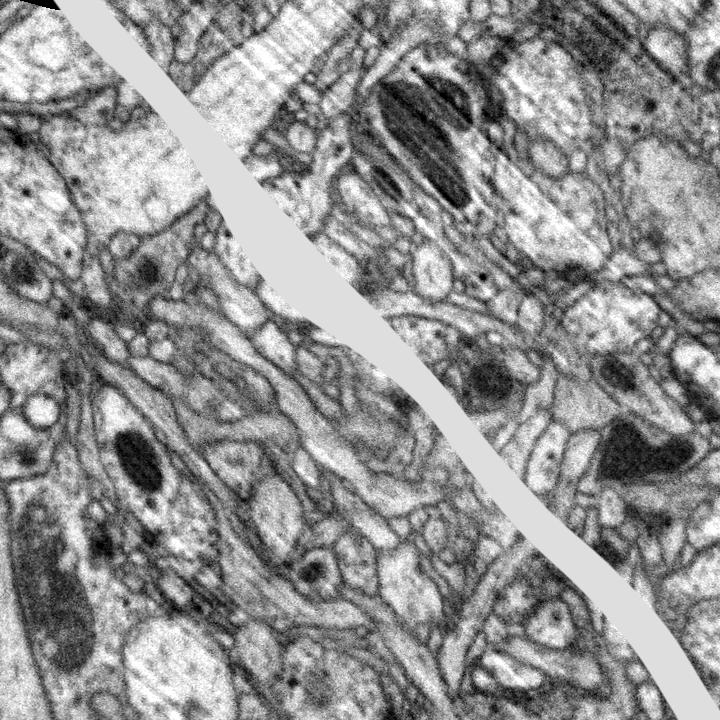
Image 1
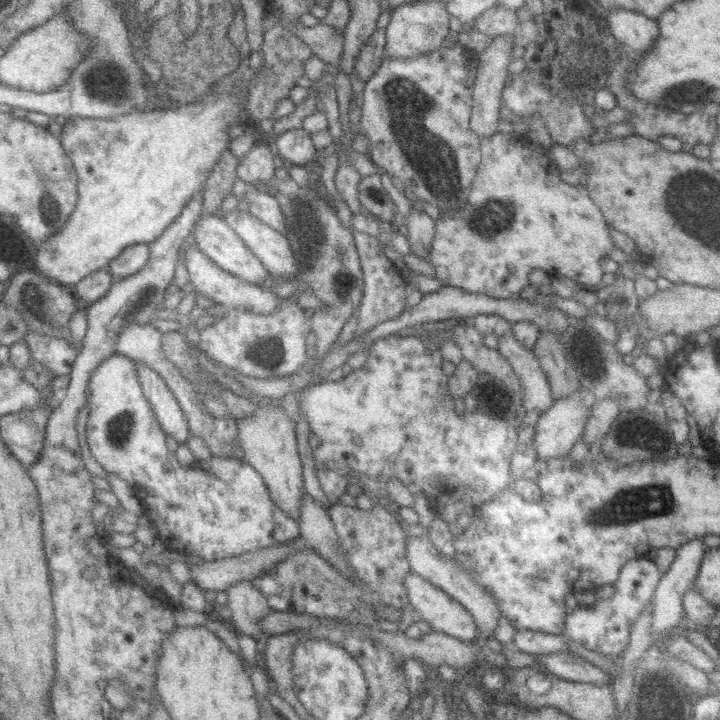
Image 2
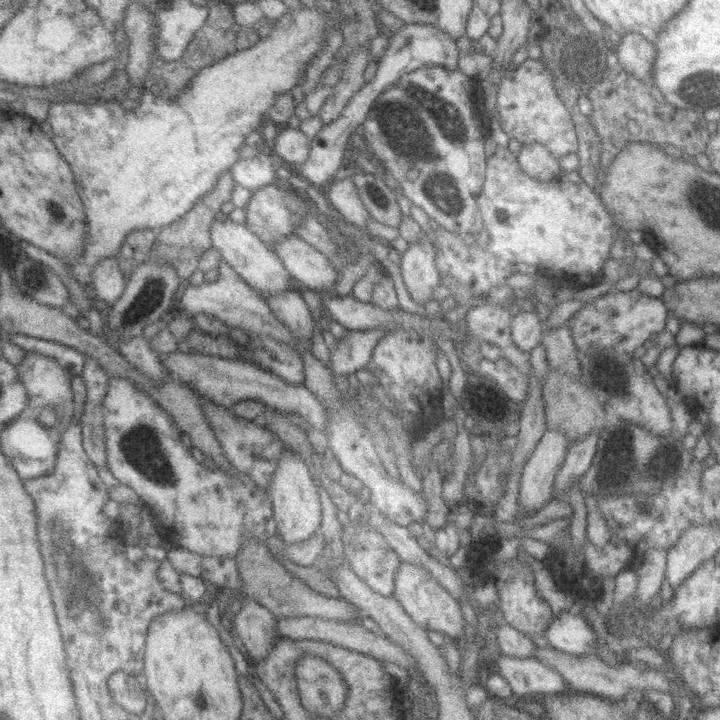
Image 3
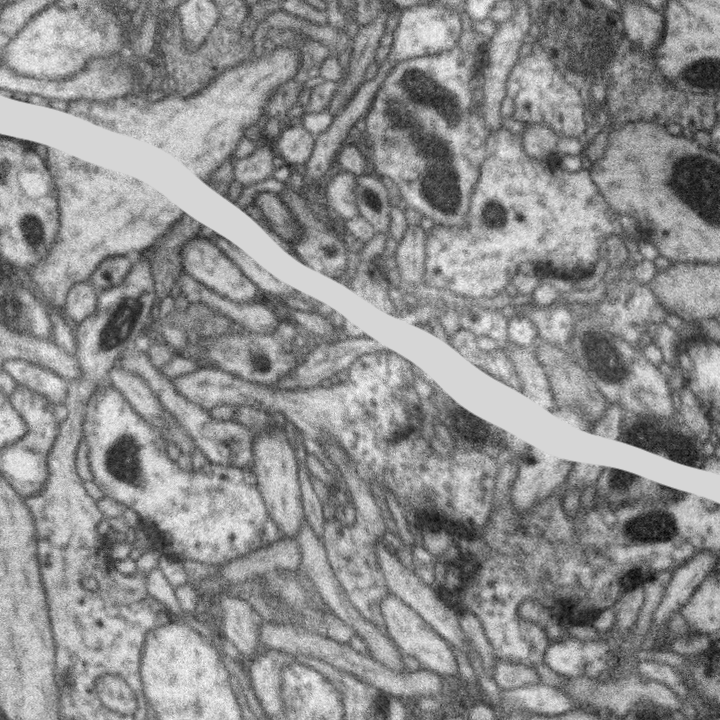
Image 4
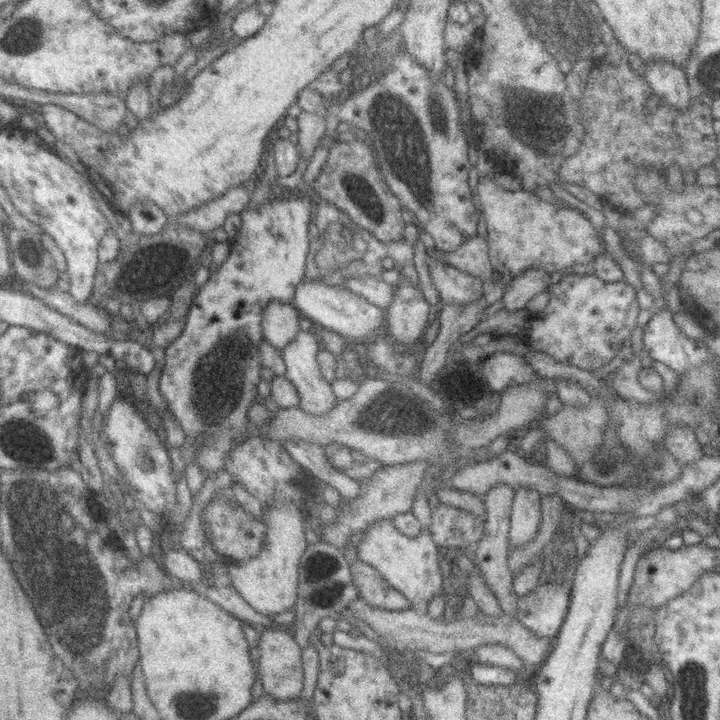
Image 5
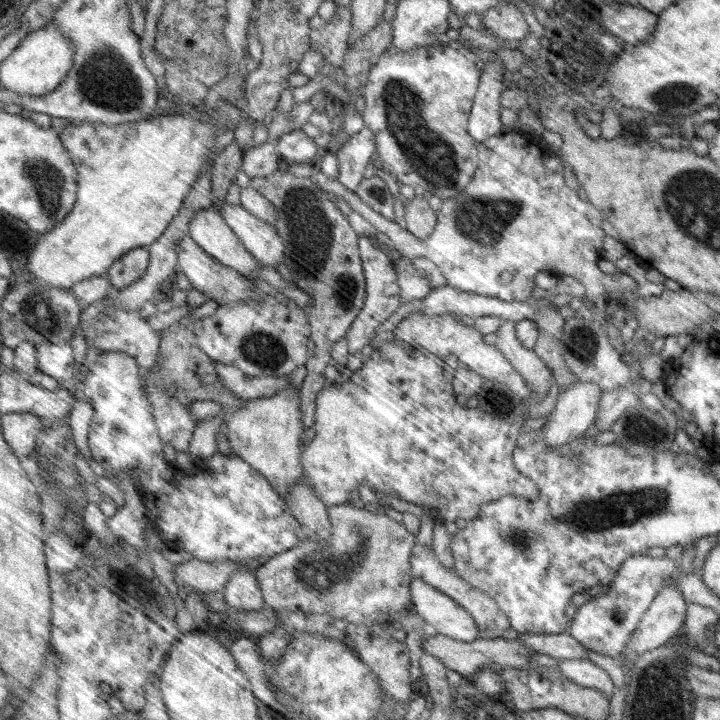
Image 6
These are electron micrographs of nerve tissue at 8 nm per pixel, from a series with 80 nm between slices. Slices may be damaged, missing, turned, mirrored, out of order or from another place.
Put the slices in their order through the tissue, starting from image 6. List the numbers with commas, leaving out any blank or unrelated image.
6, 2, 4, 3, 1, 5

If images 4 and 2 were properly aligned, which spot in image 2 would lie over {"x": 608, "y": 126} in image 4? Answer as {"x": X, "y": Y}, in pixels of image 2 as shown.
{"x": 605, "y": 141}

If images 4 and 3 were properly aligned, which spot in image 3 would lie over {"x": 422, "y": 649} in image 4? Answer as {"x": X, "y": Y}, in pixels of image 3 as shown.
{"x": 440, "y": 623}

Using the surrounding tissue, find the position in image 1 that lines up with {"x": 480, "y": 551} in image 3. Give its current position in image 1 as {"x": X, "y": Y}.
{"x": 466, "y": 547}

